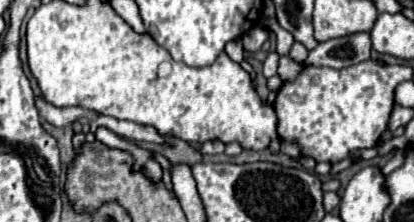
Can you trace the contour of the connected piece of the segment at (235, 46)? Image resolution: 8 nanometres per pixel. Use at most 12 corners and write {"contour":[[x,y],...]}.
{"contour":[[231,40],[225,52],[231,60],[243,60],[243,44]]}

